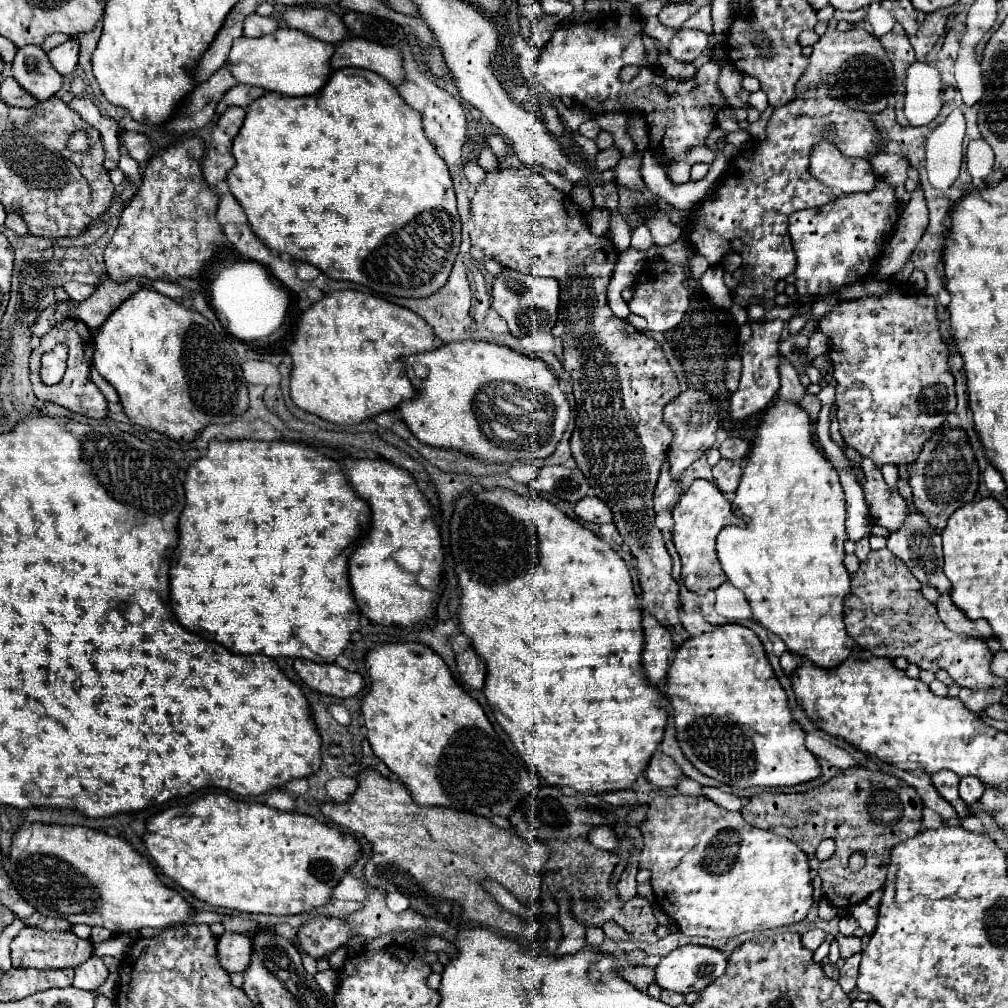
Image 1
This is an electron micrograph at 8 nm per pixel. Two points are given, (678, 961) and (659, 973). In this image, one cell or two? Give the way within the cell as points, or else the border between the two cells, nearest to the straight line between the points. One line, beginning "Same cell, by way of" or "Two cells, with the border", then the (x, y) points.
Same cell, by way of (678, 968), (664, 973)

